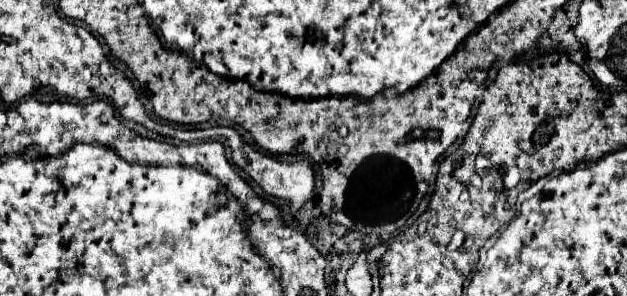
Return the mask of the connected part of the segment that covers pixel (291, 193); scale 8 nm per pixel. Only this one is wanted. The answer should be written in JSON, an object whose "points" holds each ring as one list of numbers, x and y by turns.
{"points":[[228,128,228,144,232,148,232,162,238,164,266,194,290,202,294,212,300,210,304,206,304,202,308,202,312,198,316,178,314,178,314,168,312,168,310,162,306,162,306,160,280,162,280,160,276,160,276,158,272,158,268,154,262,154,260,150,256,150,248,142,244,142,240,132,234,130,234,128]]}

